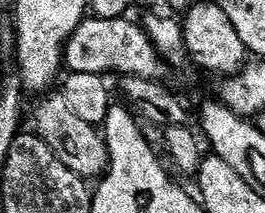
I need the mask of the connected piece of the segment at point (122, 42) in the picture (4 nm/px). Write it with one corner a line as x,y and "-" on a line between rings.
131,17
121,19
84,18
81,25
69,37
63,49
63,62
70,73
93,73
106,76
112,71
118,77
136,75
146,79
162,80
165,64
151,43
146,30

